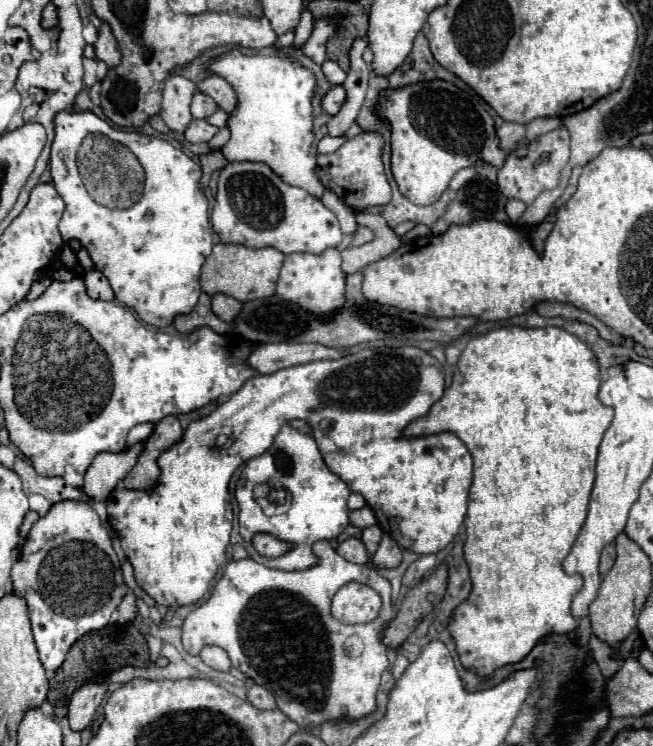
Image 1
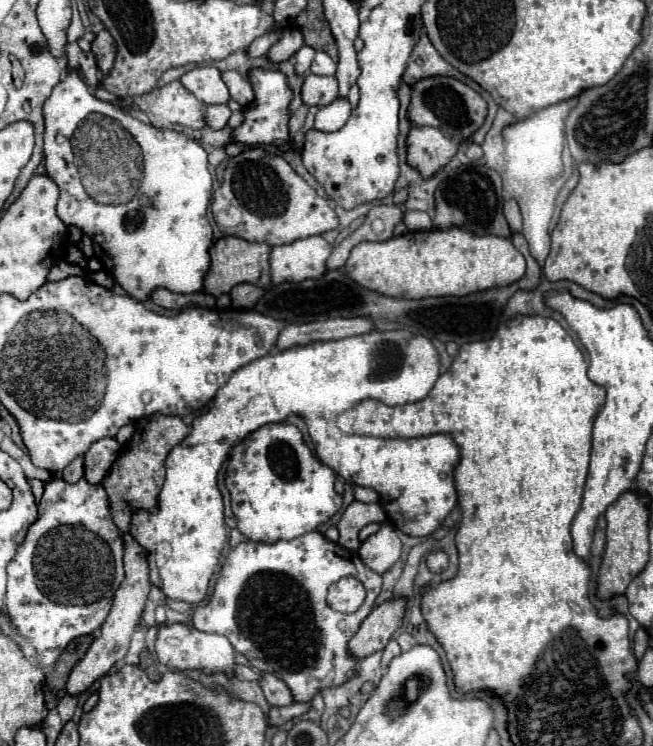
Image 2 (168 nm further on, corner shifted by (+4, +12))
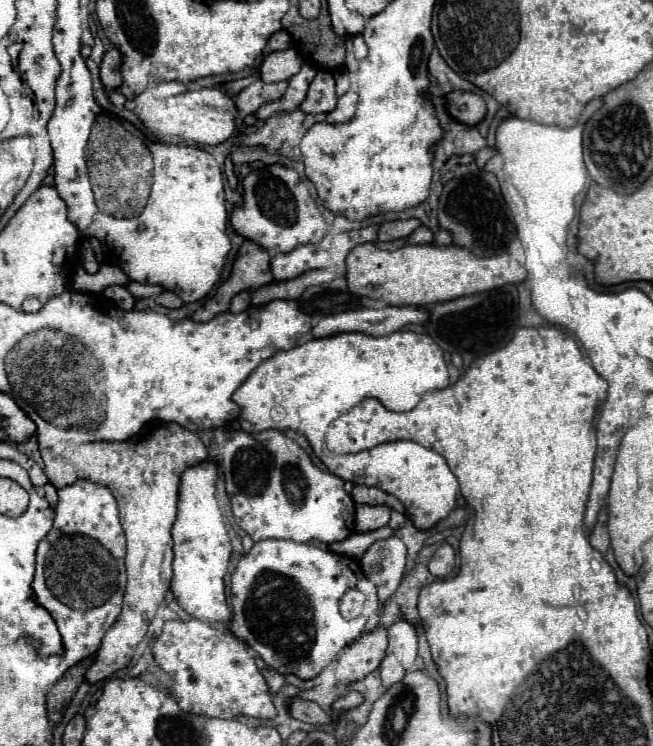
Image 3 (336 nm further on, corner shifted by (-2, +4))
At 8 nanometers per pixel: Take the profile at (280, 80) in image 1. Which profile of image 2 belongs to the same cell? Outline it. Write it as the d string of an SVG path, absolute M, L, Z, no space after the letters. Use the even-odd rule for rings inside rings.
M254 68L250 70L252 76L252 88L254 88L254 102L250 106L244 108L246 120L242 126L238 126L234 130L234 140L238 140L240 144L274 144L280 150L288 150L290 148L290 136L288 136L288 104L292 100L292 90L286 84L286 76L280 72L272 72L272 70L262 70L262 68Z

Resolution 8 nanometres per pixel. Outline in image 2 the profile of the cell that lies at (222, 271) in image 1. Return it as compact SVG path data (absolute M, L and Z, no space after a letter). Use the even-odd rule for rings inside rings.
M226 236L226 238L220 238L210 248L210 256L212 256L212 266L204 280L204 292L214 298L228 294L236 284L242 284L242 282L250 282L260 288L266 288L270 284L270 268L268 268L270 246L268 244L246 242L236 236Z

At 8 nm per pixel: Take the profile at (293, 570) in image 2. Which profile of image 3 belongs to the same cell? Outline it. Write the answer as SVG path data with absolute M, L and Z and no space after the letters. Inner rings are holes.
M260 540L240 558L230 576L230 632L238 640L246 642L264 660L264 664L278 674L290 672L302 680L312 680L326 666L332 666L338 660L340 650L352 644L364 632L366 618L360 616L358 622L352 622L344 620L338 612L338 600L350 586L368 596L372 610L380 610L376 586L362 574L358 560L324 550L311 542L298 544L294 540Z

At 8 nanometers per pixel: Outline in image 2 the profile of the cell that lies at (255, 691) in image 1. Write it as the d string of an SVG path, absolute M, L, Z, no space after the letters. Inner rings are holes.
M264 674L264 678L260 680L260 686L264 690L266 700L272 706L288 706L294 702L290 688L286 688L286 684L280 678L276 678L274 674Z

